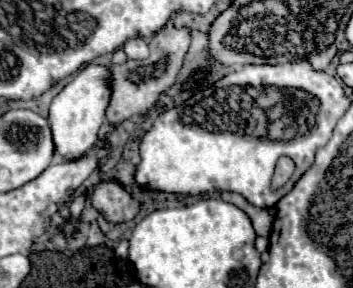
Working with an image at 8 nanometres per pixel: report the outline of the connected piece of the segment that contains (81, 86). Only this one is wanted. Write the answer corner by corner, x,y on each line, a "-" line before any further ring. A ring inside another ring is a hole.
86,66
80,70
50,104
50,128
54,136
54,158
56,160
78,160
84,158
98,142
98,130
104,122
104,110
110,100
110,74
106,66

